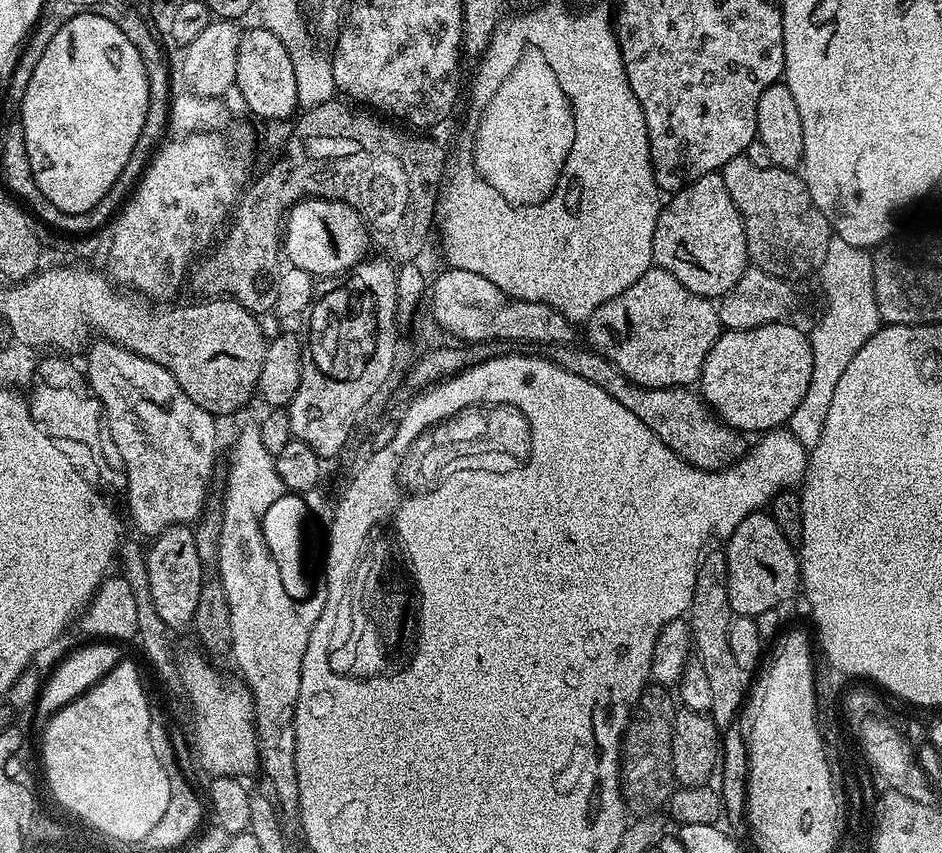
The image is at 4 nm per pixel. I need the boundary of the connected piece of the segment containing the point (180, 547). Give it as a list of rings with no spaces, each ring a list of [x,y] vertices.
[[[175,524],[170,526],[147,545],[146,559],[148,577],[150,578],[150,598],[154,602],[154,610],[158,610],[158,618],[169,630],[188,628],[194,618],[194,610],[198,610],[198,594],[202,594],[202,585],[206,583],[206,565],[198,558],[198,546],[194,546],[194,531],[189,525]]]

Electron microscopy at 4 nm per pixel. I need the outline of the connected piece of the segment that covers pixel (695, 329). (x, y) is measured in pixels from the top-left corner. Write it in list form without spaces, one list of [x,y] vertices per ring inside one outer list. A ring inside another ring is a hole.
[[[655,266],[648,268],[634,286],[626,286],[622,294],[598,306],[586,327],[591,347],[613,360],[630,382],[643,388],[695,385],[706,354],[722,331],[717,305],[709,297],[686,290],[674,274]]]

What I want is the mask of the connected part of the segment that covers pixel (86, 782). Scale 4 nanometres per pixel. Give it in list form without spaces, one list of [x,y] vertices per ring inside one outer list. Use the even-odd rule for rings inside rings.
[[[123,658],[114,666],[112,670],[92,688],[86,690],[80,697],[74,698],[68,705],[62,706],[44,726],[48,729],[48,740],[44,743],[44,753],[48,760],[50,784],[56,788],[58,802],[64,803],[66,810],[80,812],[82,818],[87,818],[92,826],[104,828],[106,834],[111,836],[141,836],[153,822],[158,822],[162,814],[166,814],[166,806],[170,803],[170,780],[164,780],[164,776],[169,772],[160,772],[160,764],[156,764],[156,756],[152,756],[152,744],[148,744],[148,708],[150,700],[144,693],[144,680],[140,677],[140,672],[136,669],[134,661]]]

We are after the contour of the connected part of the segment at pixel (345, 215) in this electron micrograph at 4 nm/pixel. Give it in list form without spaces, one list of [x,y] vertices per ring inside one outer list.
[[[309,198],[299,200],[288,209],[282,224],[282,252],[287,263],[301,268],[316,278],[343,274],[369,255],[370,229],[364,219],[346,202]]]

